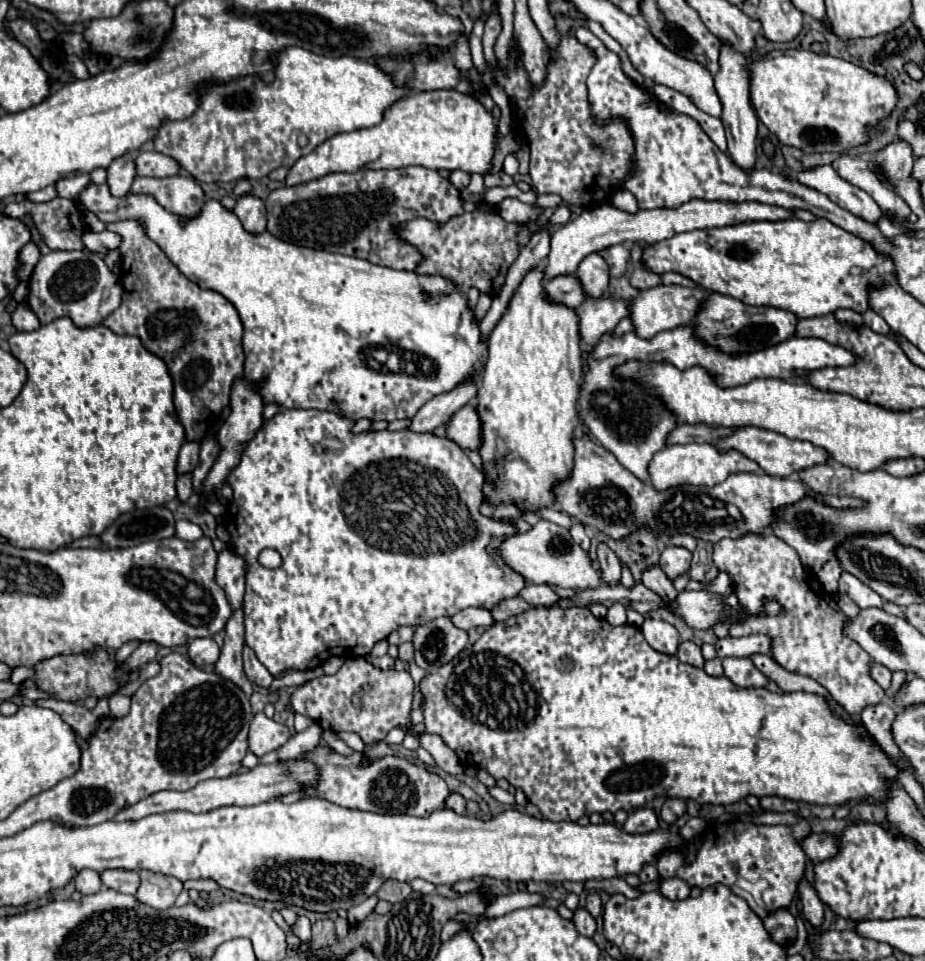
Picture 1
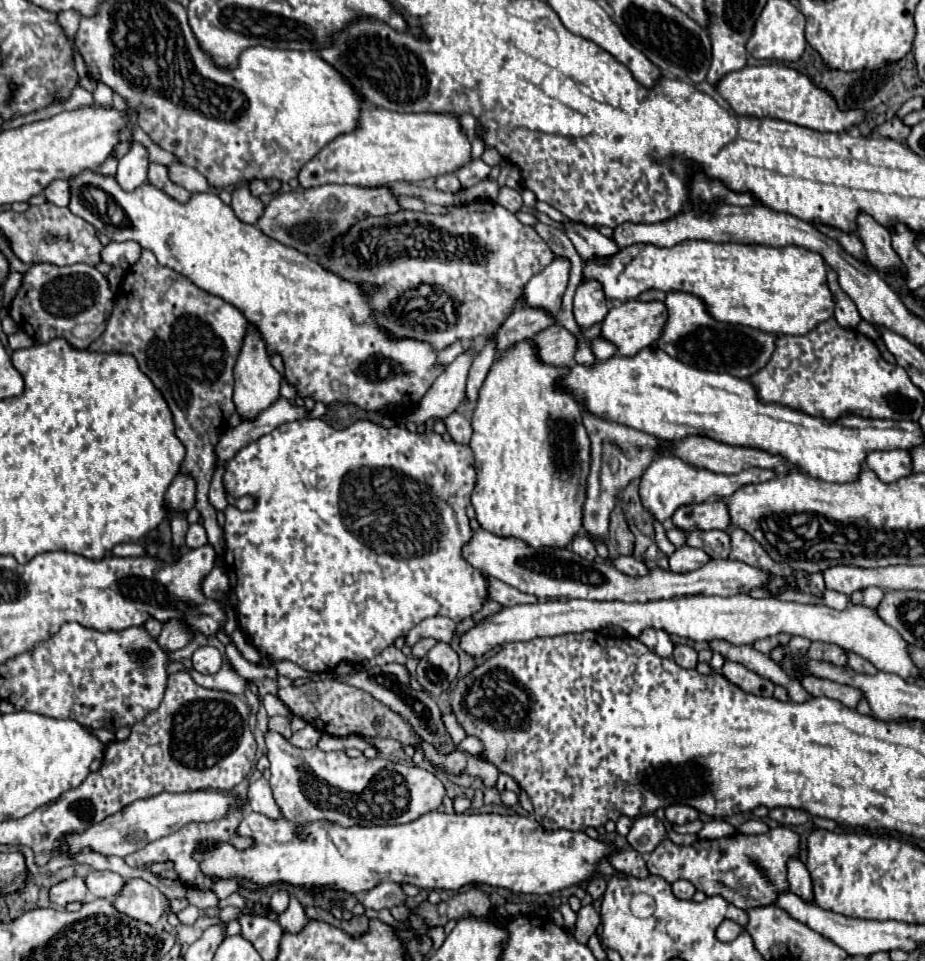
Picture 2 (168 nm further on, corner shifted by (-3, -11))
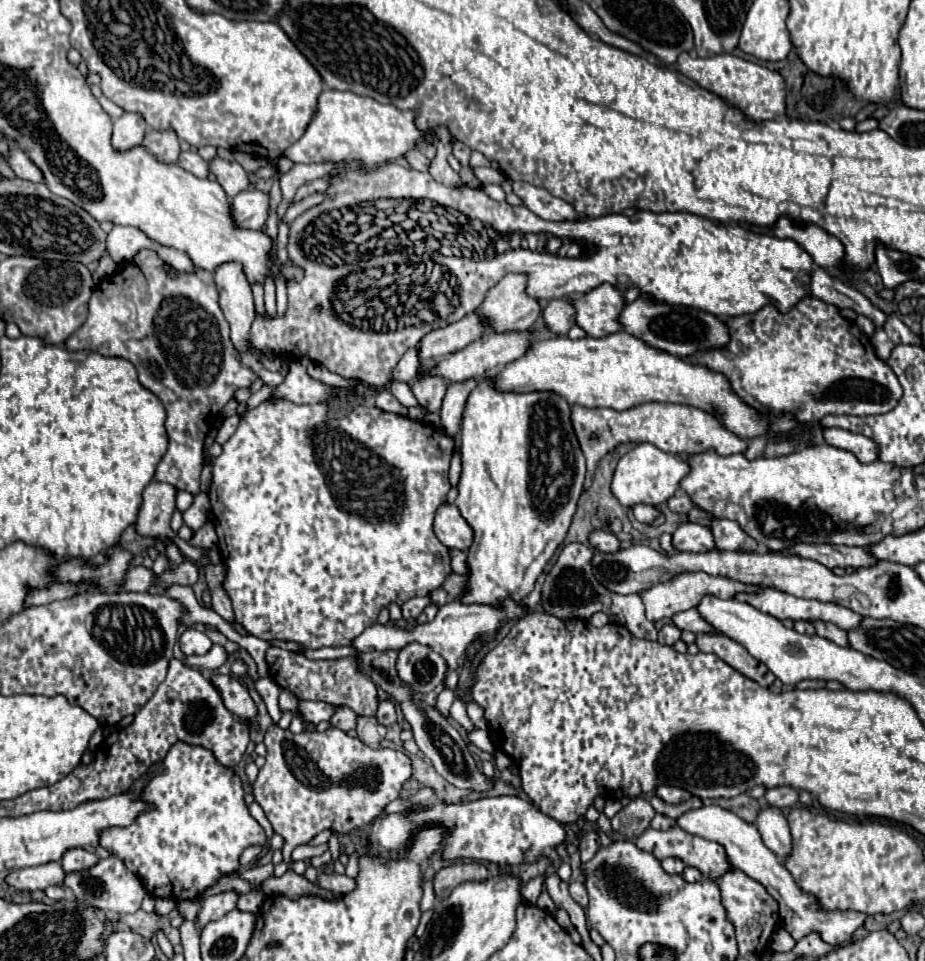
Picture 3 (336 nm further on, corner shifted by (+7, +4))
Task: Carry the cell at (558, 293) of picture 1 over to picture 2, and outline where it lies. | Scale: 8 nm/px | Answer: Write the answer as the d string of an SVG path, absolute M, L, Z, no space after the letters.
M516 307L498 331L498 351L504 351L516 341L528 339L538 331L548 329L556 323L556 317L534 307Z

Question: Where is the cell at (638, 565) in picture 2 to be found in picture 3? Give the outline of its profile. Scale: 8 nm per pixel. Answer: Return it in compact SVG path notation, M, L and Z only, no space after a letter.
M594 530L588 536L588 542L600 550L600 552L616 552L620 548L618 538L612 532L604 532L604 530Z

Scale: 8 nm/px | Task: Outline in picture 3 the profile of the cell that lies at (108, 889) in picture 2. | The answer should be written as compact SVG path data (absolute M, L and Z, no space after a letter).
M70 848L64 852L64 856L60 860L64 872L80 872L80 870L92 868L96 862L98 862L98 856L84 848Z

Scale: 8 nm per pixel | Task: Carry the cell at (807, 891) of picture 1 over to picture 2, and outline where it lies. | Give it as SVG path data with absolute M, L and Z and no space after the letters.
M790 859L788 861L788 883L790 883L792 893L796 893L796 895L800 895L802 899L808 899L808 901L814 899L810 873L800 859Z

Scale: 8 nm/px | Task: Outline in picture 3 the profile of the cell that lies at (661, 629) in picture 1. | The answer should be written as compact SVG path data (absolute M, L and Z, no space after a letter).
M578 542L562 548L558 560L550 568L550 574L546 574L546 578L544 578L540 610L544 614L556 616L564 622L566 620L588 620L592 614L604 612L608 616L616 616L616 620L620 624L624 624L632 636L638 636L644 640L656 640L658 632L656 632L654 624L644 614L644 604L642 604L640 594L622 596L622 594L616 594L616 592L610 592L608 588L604 588L598 582L598 578L592 574L592 568L590 568L592 556L594 556L594 552L588 546L578 544Z

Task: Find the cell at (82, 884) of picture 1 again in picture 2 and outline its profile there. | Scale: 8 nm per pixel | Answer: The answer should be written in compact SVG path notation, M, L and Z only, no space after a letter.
M72 877L68 881L58 883L56 887L50 889L50 901L58 903L58 905L66 905L70 901L78 901L84 903L86 901L86 883L80 877Z

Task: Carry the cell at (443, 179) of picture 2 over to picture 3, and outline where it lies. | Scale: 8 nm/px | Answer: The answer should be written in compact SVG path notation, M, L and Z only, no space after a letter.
M410 150L410 152L406 152L406 162L410 164L410 168L414 168L414 170L420 170L420 172L426 172L428 170L428 164L430 164L430 160L420 152L420 150Z

